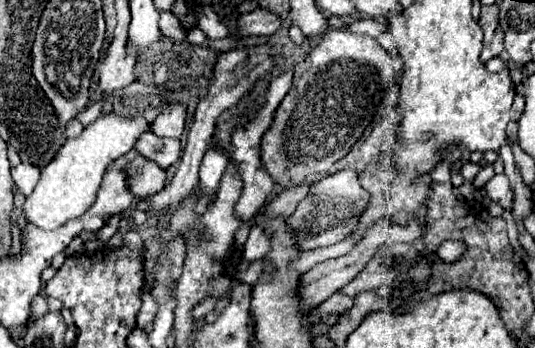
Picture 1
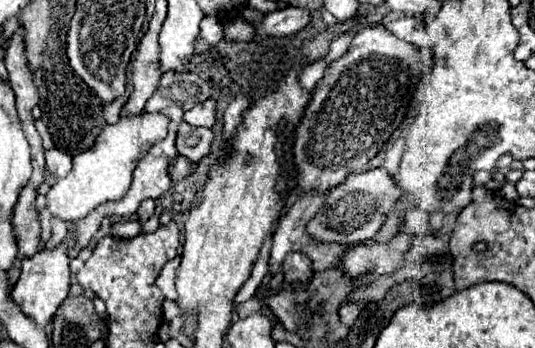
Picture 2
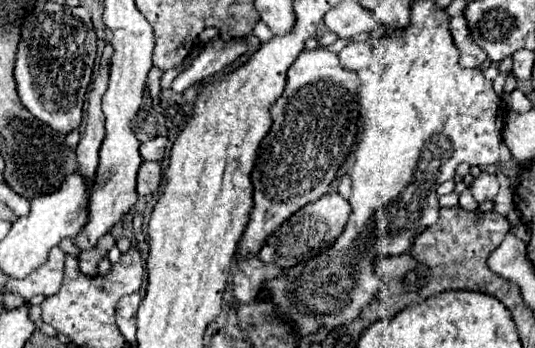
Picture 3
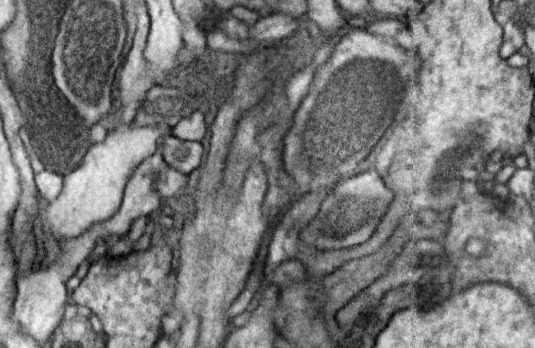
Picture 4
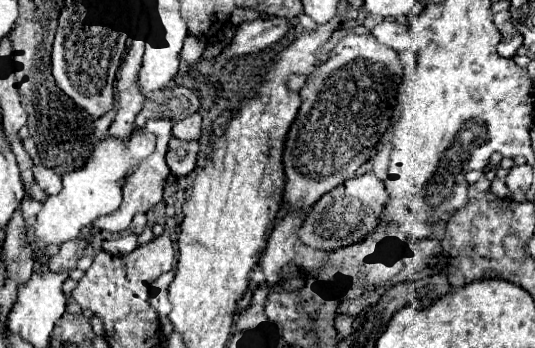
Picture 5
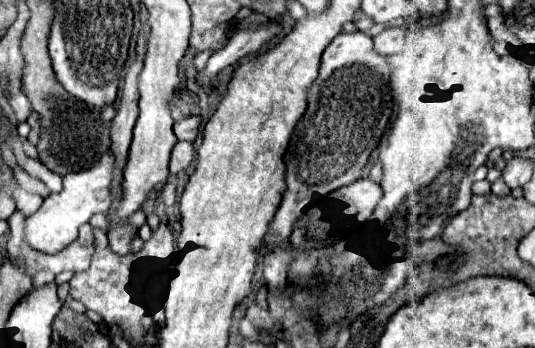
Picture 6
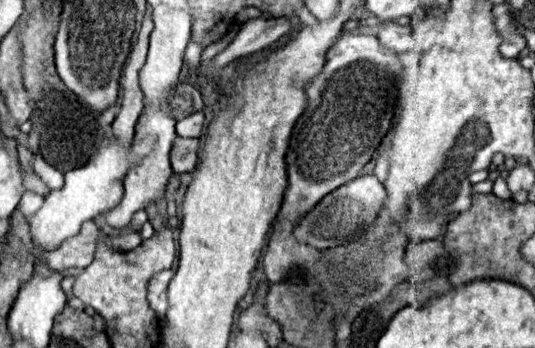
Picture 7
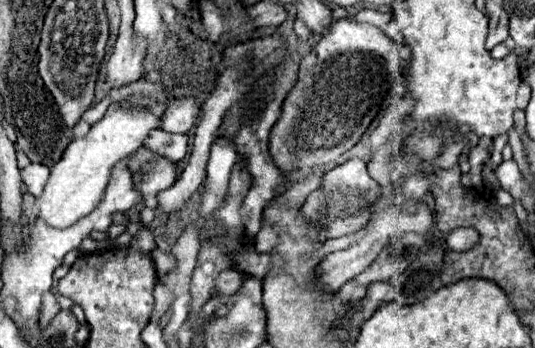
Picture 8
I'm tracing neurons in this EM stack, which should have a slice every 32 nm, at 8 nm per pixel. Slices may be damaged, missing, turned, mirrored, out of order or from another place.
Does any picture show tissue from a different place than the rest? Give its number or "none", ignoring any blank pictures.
none

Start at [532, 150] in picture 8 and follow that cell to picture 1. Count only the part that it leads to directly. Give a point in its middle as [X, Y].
[529, 171]

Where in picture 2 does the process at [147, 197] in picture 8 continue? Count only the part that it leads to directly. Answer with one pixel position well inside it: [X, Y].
[181, 168]

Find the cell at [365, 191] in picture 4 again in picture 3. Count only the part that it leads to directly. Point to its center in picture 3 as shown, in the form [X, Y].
[314, 230]

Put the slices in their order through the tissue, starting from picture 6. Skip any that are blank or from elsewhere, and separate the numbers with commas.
6, 3, 7, 5, 2, 4, 1, 8

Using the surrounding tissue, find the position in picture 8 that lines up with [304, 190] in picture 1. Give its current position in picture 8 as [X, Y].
[313, 182]

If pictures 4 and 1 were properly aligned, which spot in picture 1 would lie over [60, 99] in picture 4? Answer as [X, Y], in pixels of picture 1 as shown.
[38, 92]

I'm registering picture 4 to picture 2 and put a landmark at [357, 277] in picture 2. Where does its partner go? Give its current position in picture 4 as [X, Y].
[353, 282]

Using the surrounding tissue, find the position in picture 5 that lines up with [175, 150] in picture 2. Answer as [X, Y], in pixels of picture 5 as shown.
[165, 165]

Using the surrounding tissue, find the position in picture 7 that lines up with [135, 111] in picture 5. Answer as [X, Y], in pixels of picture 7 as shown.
[138, 108]

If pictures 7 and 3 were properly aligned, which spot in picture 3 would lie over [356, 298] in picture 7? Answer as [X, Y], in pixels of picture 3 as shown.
[326, 315]

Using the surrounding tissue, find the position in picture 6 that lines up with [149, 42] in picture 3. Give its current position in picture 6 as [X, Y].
[185, 21]

